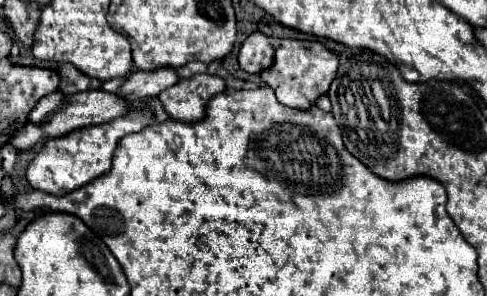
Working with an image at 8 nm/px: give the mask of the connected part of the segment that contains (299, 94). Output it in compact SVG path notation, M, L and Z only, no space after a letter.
M279 38L281 44L275 50L275 62L267 70L263 70L259 76L265 84L269 84L275 90L277 100L285 106L293 108L309 108L315 104L315 100L325 94L337 74L339 56L325 48L323 42L315 40L293 40L293 38Z

